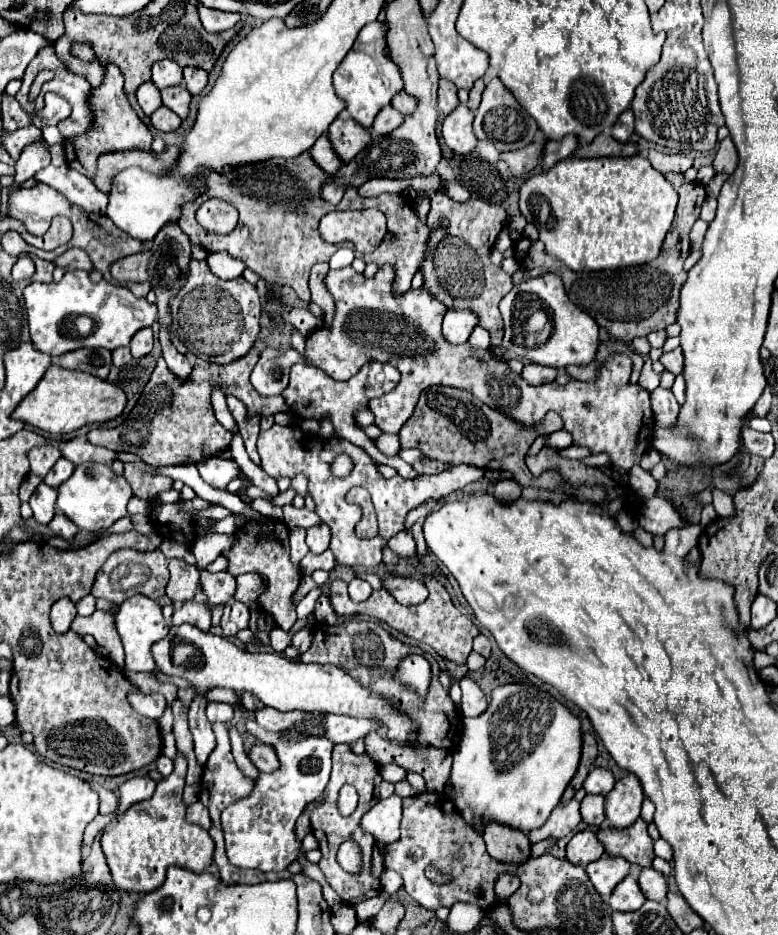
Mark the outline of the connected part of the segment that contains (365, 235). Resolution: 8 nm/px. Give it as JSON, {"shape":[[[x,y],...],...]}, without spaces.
{"shape":[[[378,209],[336,211],[320,221],[320,235],[328,243],[354,243],[356,251],[374,251],[384,239],[384,215]]]}

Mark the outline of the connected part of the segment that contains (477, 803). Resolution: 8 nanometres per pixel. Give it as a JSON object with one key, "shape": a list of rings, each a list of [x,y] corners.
{"shape":[[[508,683],[508,685],[494,687],[492,697],[490,697],[490,703],[488,703],[488,709],[486,709],[482,715],[474,717],[474,719],[464,719],[462,737],[460,737],[458,747],[454,749],[454,763],[452,763],[452,775],[450,775],[450,783],[454,785],[454,789],[452,789],[452,793],[450,793],[450,799],[452,799],[452,803],[456,805],[456,809],[462,813],[462,817],[464,817],[478,833],[482,833],[482,821],[496,821],[496,823],[510,825],[510,827],[520,829],[520,831],[538,829],[540,825],[546,823],[548,815],[552,813],[552,809],[554,809],[556,803],[560,801],[560,797],[562,797],[566,785],[568,785],[570,779],[574,777],[574,773],[576,773],[576,769],[578,769],[580,753],[582,753],[582,721],[580,721],[566,705],[562,705],[558,699],[554,699],[548,691],[542,691],[540,687],[536,687],[536,685],[526,685],[526,683]]]}

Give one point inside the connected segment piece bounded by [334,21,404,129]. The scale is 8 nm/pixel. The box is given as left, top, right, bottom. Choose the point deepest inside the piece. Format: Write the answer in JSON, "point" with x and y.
{"point":[366,79]}

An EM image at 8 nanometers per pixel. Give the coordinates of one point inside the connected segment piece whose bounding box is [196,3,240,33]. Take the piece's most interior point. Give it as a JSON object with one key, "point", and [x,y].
{"point":[213,20]}

